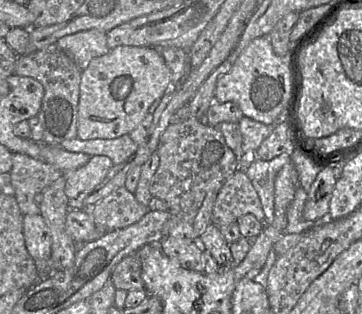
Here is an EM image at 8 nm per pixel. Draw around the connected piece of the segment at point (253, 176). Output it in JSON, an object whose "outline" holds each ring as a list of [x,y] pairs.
{"outline":[[[281,154],[268,161],[255,158],[245,172],[260,198],[267,221],[271,221],[273,218],[275,175],[287,163],[295,167],[291,156],[287,154]]]}

